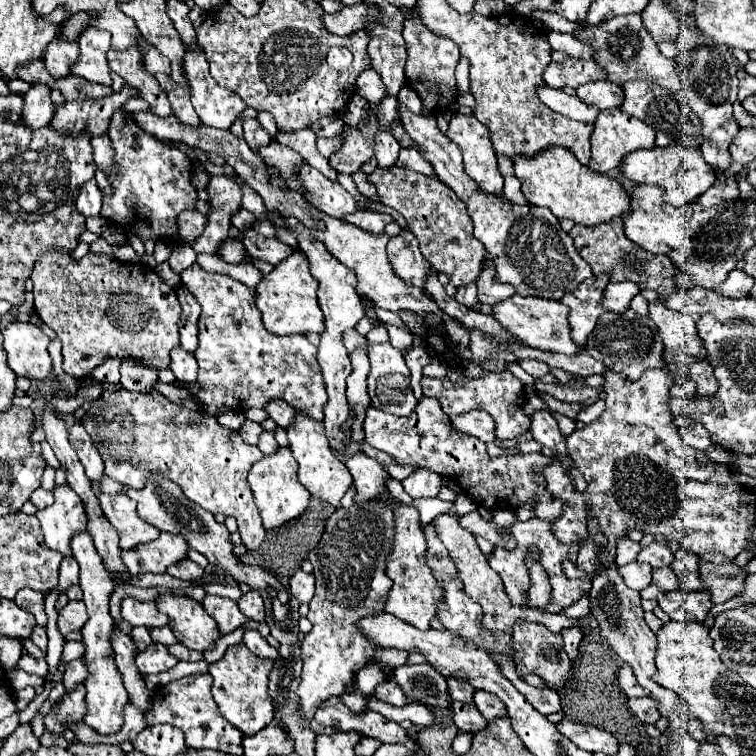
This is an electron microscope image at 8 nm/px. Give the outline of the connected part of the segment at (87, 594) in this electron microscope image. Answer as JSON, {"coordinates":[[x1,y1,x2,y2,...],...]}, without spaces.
{"coordinates":[[85,533,85,535,77,535,77,539,73,539,73,557,77,559,77,563,81,565,81,589,83,589,83,603,87,605,87,613,89,613,89,621,83,625,81,633,83,633,83,643,87,645,87,653,85,653,85,665,89,669,89,675,85,679,85,687,87,687,87,707,89,707,89,715,83,719,95,733,99,735,113,735,121,729,123,725,123,707,127,705,127,691,123,687,123,677,115,665,113,655,113,647,109,643,109,635,113,631,113,617,109,615,109,597,115,589,115,583,111,579,111,575,107,573,107,569,101,563,101,557,95,551,93,539]]}

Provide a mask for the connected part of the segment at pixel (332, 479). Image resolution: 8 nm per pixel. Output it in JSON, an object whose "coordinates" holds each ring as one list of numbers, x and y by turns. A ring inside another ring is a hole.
{"coordinates":[[297,413,297,423,293,423,291,429,287,429,289,447,293,451,293,457,299,463,299,483,317,499,327,501,335,509,341,505,341,497,349,491,353,485,353,477,349,469,335,459,329,441,325,437,325,431,321,431,321,423,309,419,305,413]]}

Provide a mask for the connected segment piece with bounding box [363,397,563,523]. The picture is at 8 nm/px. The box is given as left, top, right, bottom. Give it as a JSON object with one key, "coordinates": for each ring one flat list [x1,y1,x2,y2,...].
{"coordinates":[[421,397,415,411,407,417,383,413,376,407,367,409,365,417,365,441,393,457,397,465,415,465,449,477,460,489,469,493,479,507,489,511,509,509,515,511,527,501,535,501,535,515,545,521,557,521,563,515,563,501,555,499,547,491,543,469,551,463,551,457,543,453,515,453,509,457,489,457,485,443,473,439,461,431,453,431,449,415,441,409,437,399]]}

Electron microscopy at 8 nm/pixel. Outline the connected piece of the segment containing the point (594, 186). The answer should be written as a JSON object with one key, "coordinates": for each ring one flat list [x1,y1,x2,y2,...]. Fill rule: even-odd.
{"coordinates":[[553,147,541,155,535,155,533,159,515,159,515,175,521,181,523,195,533,205,551,209,557,219,573,219,581,225,597,225,621,217,631,209,631,197,619,181,581,165,567,149]]}

